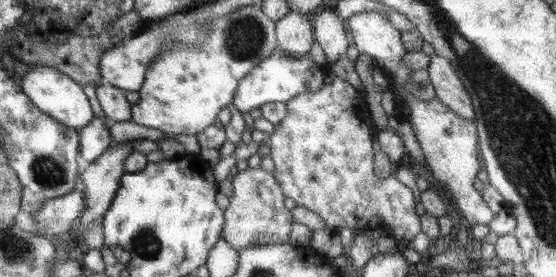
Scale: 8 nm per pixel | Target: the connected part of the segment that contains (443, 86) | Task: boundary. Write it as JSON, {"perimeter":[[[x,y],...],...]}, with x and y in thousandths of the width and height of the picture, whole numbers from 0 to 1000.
{"perimeter":[[[779,195],[766,253],[784,329],[784,350],[833,430],[854,437],[847,347],[820,267],[813,224]]]}

